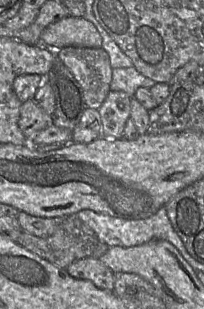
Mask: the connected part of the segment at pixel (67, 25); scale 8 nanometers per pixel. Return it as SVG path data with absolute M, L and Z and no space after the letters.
M67 16L43 30L41 43L51 50L65 47L101 48L102 37L90 21L83 17Z

